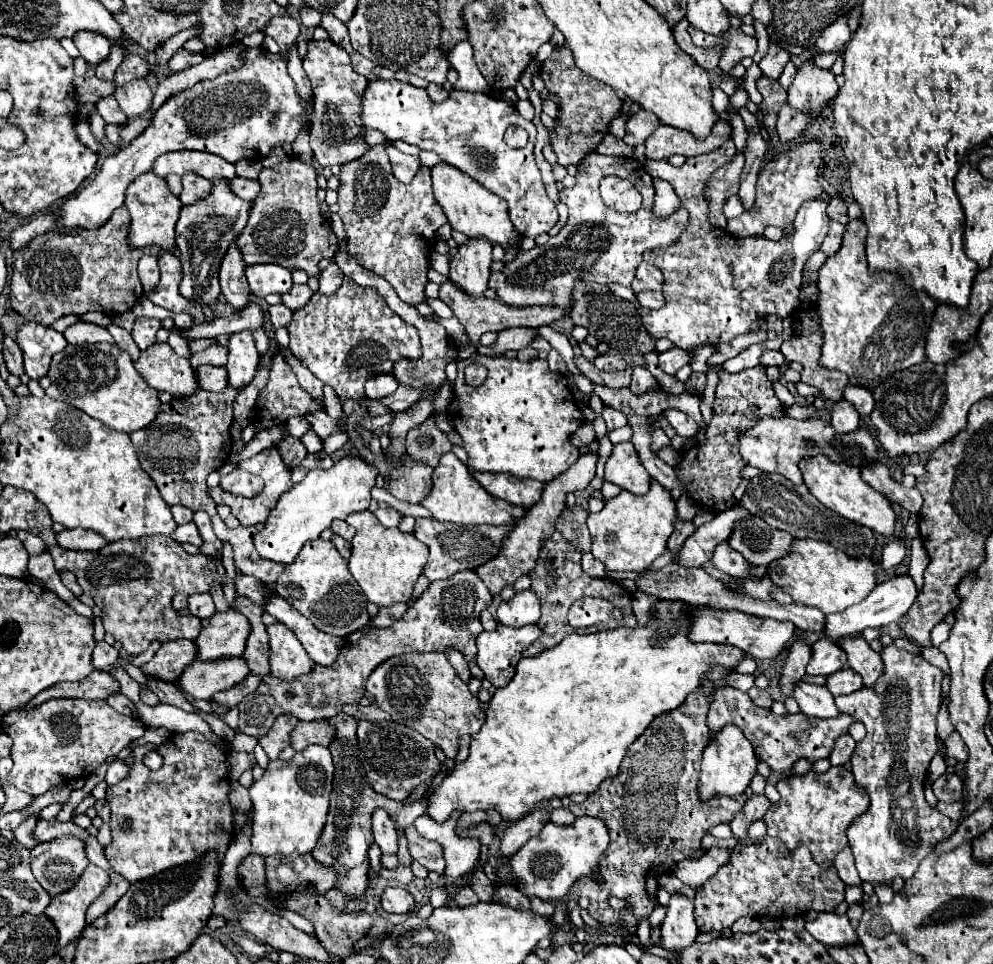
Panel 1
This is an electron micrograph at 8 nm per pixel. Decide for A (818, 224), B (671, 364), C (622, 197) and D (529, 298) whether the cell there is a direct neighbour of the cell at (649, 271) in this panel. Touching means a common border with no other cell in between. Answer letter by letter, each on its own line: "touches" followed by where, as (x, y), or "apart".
A: touches (659, 269)
B: apart
C: apart
D: touches (635, 273)

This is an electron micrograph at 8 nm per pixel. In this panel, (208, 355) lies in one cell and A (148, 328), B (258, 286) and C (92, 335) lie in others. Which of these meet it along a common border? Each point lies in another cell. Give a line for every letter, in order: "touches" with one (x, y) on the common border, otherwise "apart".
A: apart
B: apart
C: apart

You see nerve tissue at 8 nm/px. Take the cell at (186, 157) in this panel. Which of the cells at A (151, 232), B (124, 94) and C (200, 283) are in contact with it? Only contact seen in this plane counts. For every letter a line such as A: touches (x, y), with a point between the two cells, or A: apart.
A: touches (157, 174)
B: apart
C: touches (221, 178)

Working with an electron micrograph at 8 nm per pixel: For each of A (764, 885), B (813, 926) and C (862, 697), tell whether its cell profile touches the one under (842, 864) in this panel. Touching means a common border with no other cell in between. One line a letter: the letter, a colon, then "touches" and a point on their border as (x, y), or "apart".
A: touches (838, 875)
B: apart
C: touches (854, 864)

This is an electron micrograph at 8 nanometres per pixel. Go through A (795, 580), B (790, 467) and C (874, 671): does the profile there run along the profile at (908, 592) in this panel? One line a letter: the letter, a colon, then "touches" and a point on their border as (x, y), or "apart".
A: touches (853, 604)
B: apart
C: touches (845, 636)

